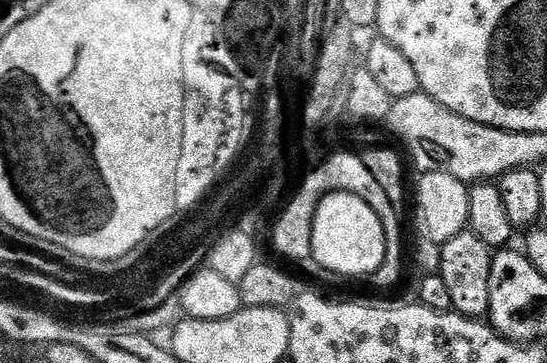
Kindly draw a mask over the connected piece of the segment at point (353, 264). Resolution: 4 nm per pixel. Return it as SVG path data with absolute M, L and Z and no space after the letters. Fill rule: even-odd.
M328 193L315 212L311 228L311 257L331 273L370 278L386 257L386 235L381 219L364 199L355 194Z

